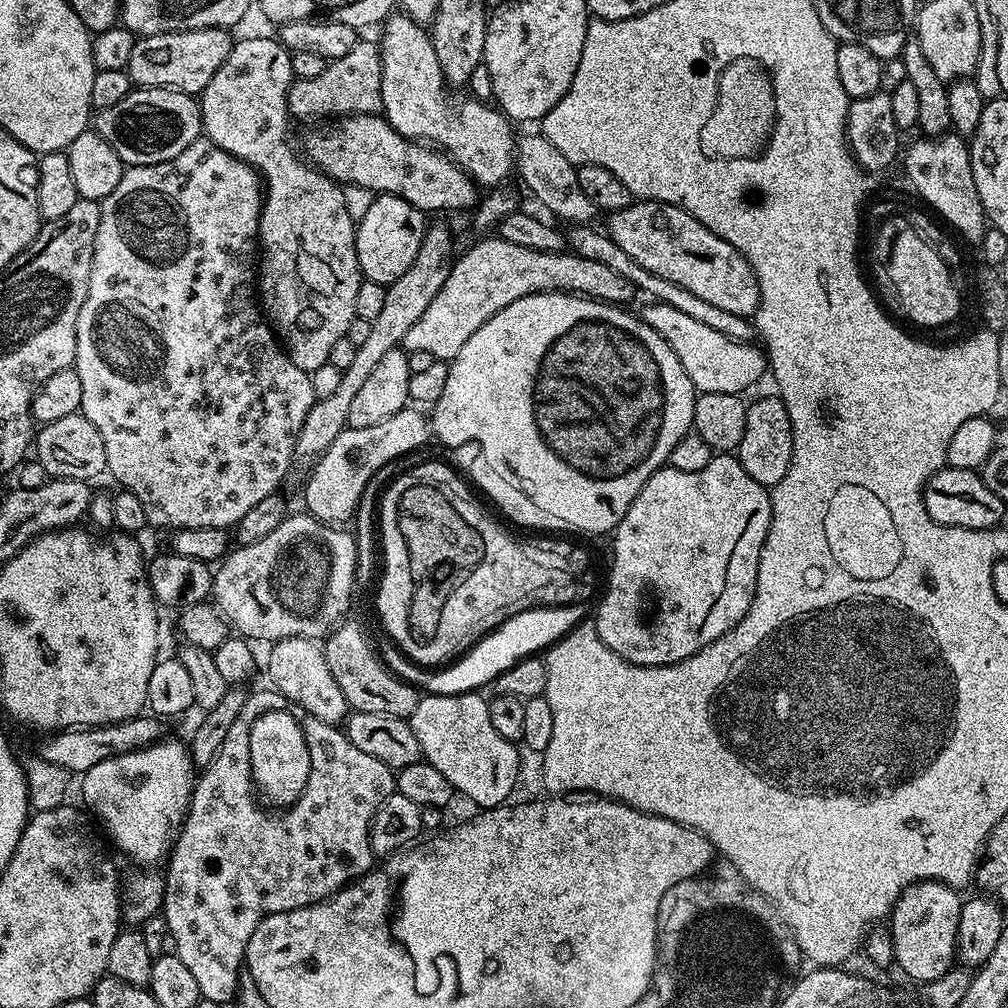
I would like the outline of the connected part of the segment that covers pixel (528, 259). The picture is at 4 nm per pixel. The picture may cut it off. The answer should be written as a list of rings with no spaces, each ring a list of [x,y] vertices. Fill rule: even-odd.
[[[480,238],[480,241],[478,241],[473,248],[468,248],[461,254],[461,256],[459,253],[459,255],[455,257],[454,263],[448,269],[446,282],[442,282],[442,290],[438,290],[438,294],[434,294],[434,302],[430,302],[430,306],[426,306],[426,310],[423,311],[418,322],[415,322],[414,326],[407,331],[402,343],[405,352],[410,353],[417,352],[418,350],[426,350],[426,354],[430,354],[433,360],[451,362],[451,360],[458,354],[458,350],[462,350],[462,346],[466,346],[466,342],[470,338],[470,334],[474,334],[474,330],[478,330],[487,320],[494,318],[494,314],[498,314],[498,310],[510,306],[510,302],[518,302],[518,298],[529,296],[535,292],[571,292],[573,294],[587,296],[593,300],[602,300],[606,304],[614,304],[617,306],[628,306],[628,303],[630,303],[635,296],[638,296],[637,288],[635,288],[635,286],[626,278],[622,278],[622,274],[617,274],[616,271],[610,270],[610,266],[602,266],[602,262],[590,262],[590,258],[577,256],[576,253],[571,250],[562,252],[543,252],[542,250],[530,250],[530,246],[514,246],[514,242],[506,242],[499,238],[493,238],[493,240],[484,239],[488,238]]]

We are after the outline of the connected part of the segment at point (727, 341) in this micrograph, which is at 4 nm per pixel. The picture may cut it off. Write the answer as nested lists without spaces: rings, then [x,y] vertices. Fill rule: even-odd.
[[[648,302],[642,311],[642,319],[678,354],[678,362],[682,362],[682,370],[690,378],[697,393],[710,394],[744,394],[763,376],[766,376],[766,356],[755,348],[755,343],[746,340],[735,340],[718,330],[706,326],[706,322],[698,322],[682,314],[682,310],[674,310],[674,306],[659,302]]]

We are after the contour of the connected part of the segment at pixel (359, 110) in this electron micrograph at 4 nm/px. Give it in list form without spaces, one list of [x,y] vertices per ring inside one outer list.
[[[357,39],[354,50],[342,58],[325,63],[322,74],[314,78],[293,79],[288,91],[289,117],[312,120],[315,116],[343,118],[370,116],[382,109],[382,58],[375,39]]]

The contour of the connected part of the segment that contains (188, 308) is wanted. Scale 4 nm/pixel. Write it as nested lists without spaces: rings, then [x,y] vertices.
[[[207,138],[195,140],[182,154],[170,158],[166,162],[158,162],[150,166],[125,167],[122,174],[122,182],[104,200],[99,201],[100,221],[98,222],[98,234],[94,238],[94,258],[90,266],[90,290],[86,294],[86,302],[82,302],[82,310],[78,314],[78,326],[76,327],[76,362],[75,369],[78,374],[78,382],[82,382],[82,402],[80,403],[80,412],[86,419],[92,423],[94,430],[102,434],[102,446],[106,446],[106,462],[108,463],[106,472],[110,477],[120,483],[121,489],[138,494],[142,501],[142,510],[146,510],[146,518],[149,525],[154,529],[168,528],[175,530],[178,528],[205,528],[214,526],[215,528],[231,529],[262,498],[277,495],[280,483],[284,480],[284,475],[288,472],[292,460],[296,456],[295,443],[298,442],[299,431],[302,430],[302,424],[306,420],[306,414],[309,414],[312,404],[316,403],[312,377],[309,373],[298,370],[294,362],[284,353],[284,349],[276,335],[272,331],[259,303],[258,303],[258,237],[260,235],[260,208],[264,205],[264,194],[262,191],[262,177],[255,168],[251,168],[246,162],[242,162],[236,156],[231,156],[226,150],[222,150],[215,142]]]

